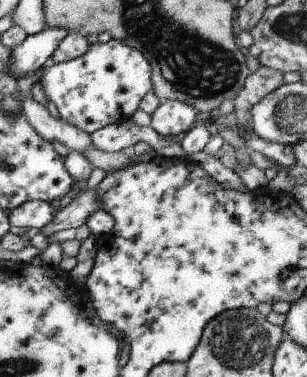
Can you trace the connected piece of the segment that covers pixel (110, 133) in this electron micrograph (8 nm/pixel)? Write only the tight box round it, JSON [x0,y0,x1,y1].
[91,120,176,153]

